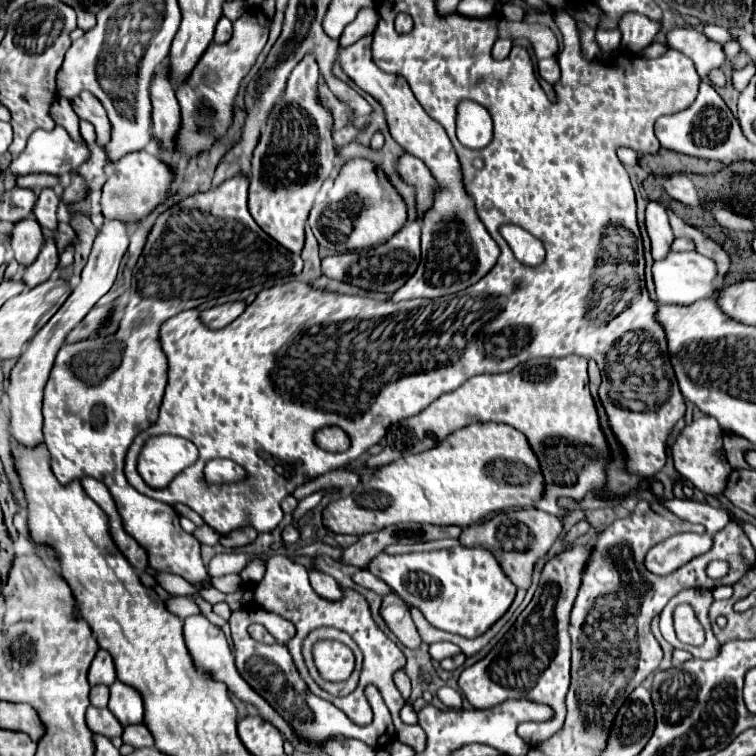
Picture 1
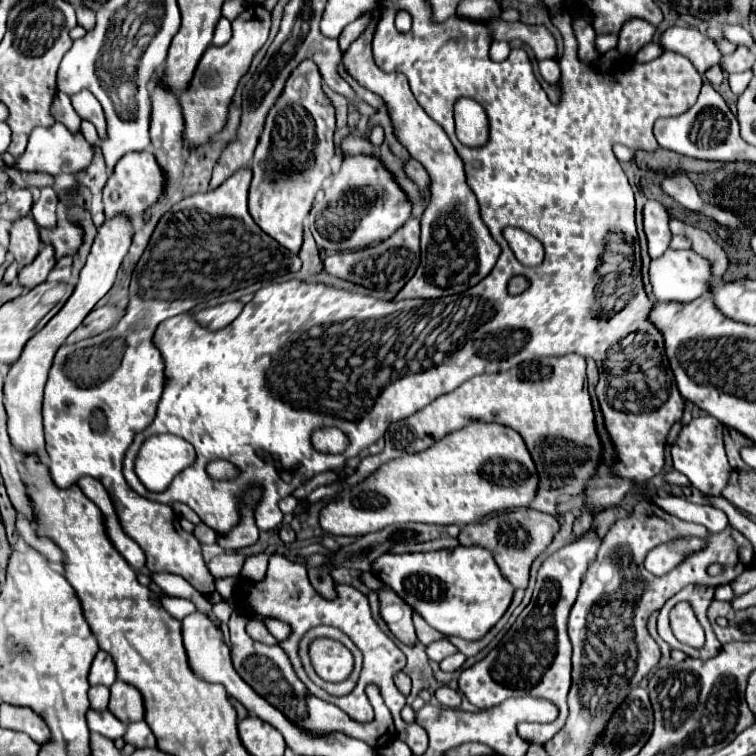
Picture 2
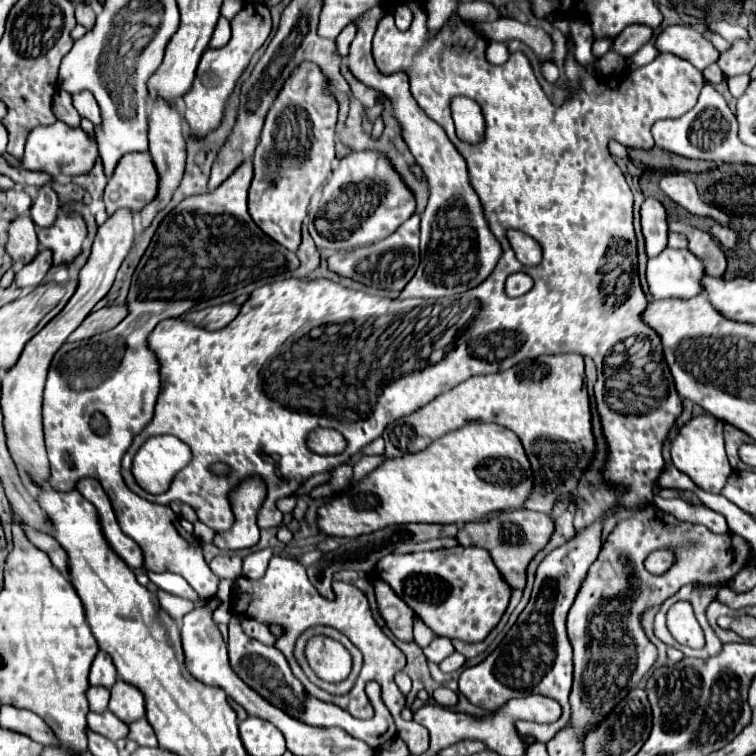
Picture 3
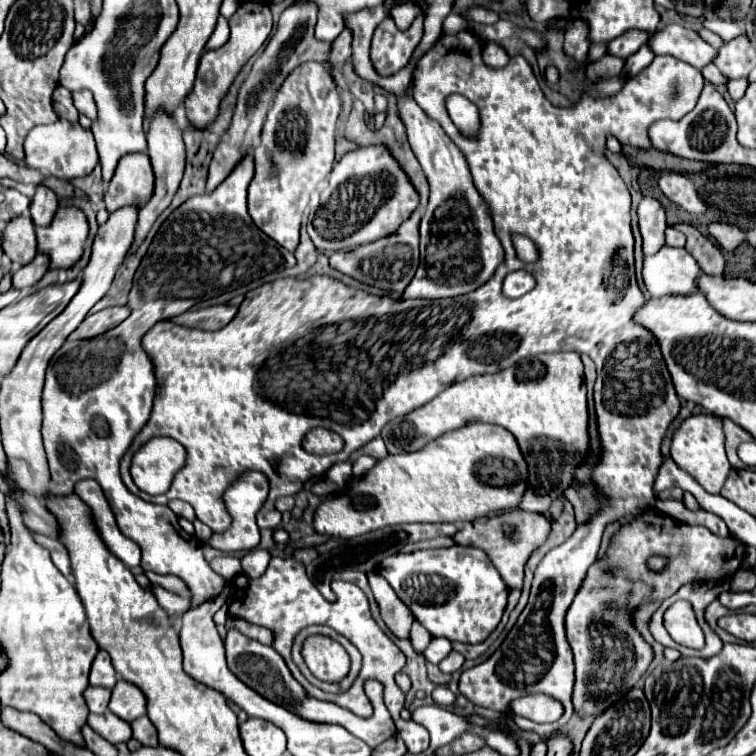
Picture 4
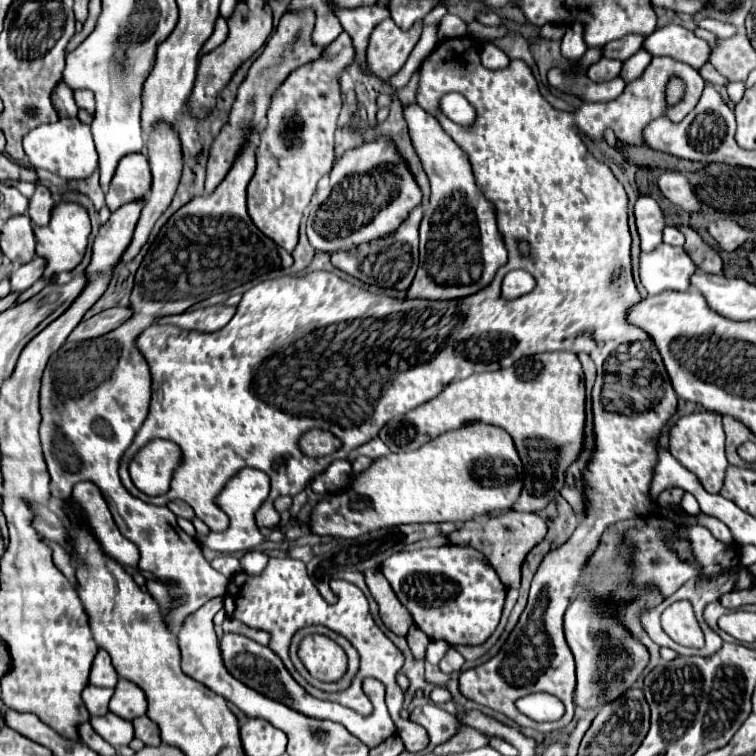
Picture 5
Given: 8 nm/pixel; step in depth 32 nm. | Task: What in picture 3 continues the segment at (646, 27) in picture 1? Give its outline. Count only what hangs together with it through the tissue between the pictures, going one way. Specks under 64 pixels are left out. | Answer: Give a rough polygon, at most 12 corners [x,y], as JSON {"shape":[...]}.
{"shape":[[628,26],[612,42],[612,52],[632,56],[652,38],[646,26]]}

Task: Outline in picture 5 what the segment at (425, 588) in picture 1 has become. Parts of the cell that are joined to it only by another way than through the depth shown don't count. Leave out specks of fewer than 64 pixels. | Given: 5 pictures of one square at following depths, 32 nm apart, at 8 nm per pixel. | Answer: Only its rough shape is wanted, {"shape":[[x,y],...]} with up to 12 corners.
{"shape":[[474,548],[398,552],[380,570],[430,640],[478,646],[506,588]]}

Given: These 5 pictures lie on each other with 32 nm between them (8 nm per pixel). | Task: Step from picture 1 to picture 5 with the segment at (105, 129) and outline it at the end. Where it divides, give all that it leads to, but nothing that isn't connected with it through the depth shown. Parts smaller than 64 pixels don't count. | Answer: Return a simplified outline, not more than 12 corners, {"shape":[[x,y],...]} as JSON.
{"shape":[[76,90],[78,108],[94,112],[94,96],[88,90]]}

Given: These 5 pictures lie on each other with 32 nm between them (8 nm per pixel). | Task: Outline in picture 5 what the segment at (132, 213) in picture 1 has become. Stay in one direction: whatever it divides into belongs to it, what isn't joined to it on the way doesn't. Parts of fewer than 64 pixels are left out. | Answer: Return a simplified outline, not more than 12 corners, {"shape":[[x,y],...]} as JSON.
{"shape":[[144,154],[120,160],[106,196],[114,212],[150,192]]}

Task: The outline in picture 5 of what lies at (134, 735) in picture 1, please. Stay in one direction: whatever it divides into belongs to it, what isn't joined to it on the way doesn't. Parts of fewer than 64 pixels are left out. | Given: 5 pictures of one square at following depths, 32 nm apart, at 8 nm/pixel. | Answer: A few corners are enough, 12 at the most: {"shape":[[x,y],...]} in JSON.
{"shape":[[148,718],[132,720],[136,738],[158,746],[160,728]]}

